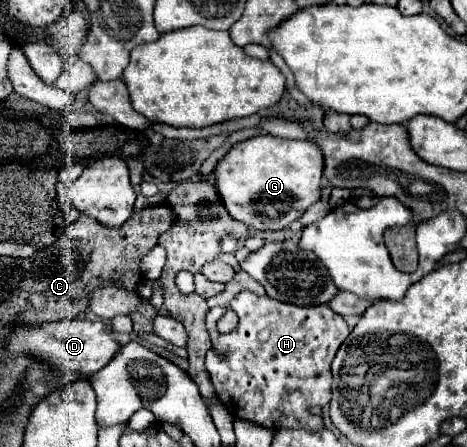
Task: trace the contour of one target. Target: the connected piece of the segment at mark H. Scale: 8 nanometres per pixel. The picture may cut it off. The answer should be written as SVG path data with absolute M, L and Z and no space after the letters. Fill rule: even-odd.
M254 292L236 294L230 308L238 314L238 326L228 334L216 330L218 318L226 312L224 308L210 308L206 314L212 348L204 364L220 402L234 418L250 420L270 430L320 430L322 416L316 420L310 408L326 406L332 398L330 364L350 334L344 318L326 304L296 306L270 296L256 296Z

